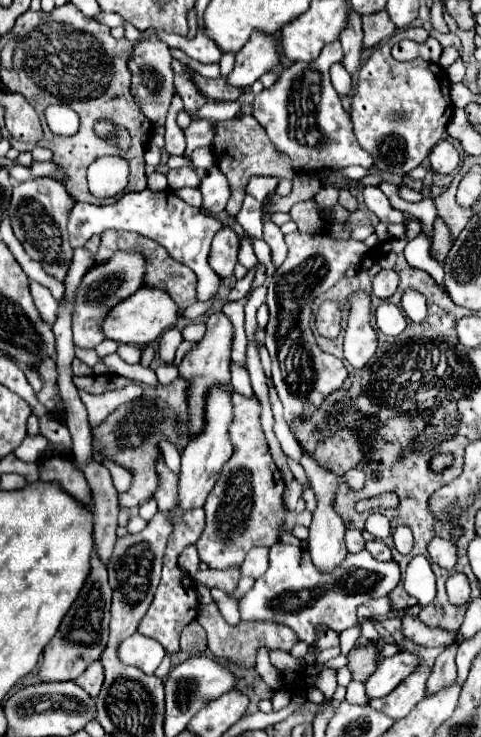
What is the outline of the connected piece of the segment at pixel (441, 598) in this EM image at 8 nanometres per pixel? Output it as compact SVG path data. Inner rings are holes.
M433 563L433 573L437 577L437 597L435 601L431 601L427 607L423 607L423 611L419 613L419 619L427 625L427 627L439 627L439 629L447 629L447 631L457 631L463 623L463 615L465 615L465 605L451 605L445 593L445 581L453 571L441 569L439 565Z

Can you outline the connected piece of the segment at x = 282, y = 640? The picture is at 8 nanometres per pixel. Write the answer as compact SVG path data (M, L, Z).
M205 605L199 609L199 615L197 615L197 621L203 625L203 629L207 631L207 647L211 649L211 655L217 657L217 659L231 659L239 665L253 665L255 663L255 657L257 657L257 649L259 647L269 647L269 649L281 649L281 651L289 651L293 645L297 644L299 640L297 635L287 629L285 625L279 625L279 623L247 623L247 621L241 621L237 627L231 627L223 615L219 613L219 609L215 605Z

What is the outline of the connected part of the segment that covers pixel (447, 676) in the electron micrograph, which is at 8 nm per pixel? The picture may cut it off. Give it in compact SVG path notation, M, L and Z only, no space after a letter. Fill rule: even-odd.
M457 640L451 643L449 647L445 647L445 651L437 657L435 663L435 673L429 675L427 679L427 693L435 693L447 685L451 685L457 679L457 669L455 669L455 655L457 655L457 645L461 643Z

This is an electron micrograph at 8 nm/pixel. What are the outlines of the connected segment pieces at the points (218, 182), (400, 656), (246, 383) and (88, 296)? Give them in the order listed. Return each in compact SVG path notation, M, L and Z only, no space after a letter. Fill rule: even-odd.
M211 167L205 177L201 179L201 195L203 195L203 209L217 215L225 211L227 199L229 199L229 183L225 175L219 171L219 167Z
M401 651L393 657L381 659L377 663L377 669L373 675L369 675L369 679L365 681L365 693L369 699L377 699L377 697L385 697L389 695L389 691L393 691L407 675L411 675L419 665L417 655Z
M231 361L231 385L233 385L233 389L237 389L243 395L251 395L251 391L253 391L247 369L243 369L241 365L237 365L233 361Z
M119 251L107 263L89 269L77 289L77 303L73 309L73 343L81 349L97 347L105 337L99 329L101 319L107 311L117 305L119 301L133 295L137 289L143 287L143 273L145 273L145 259L133 251Z

